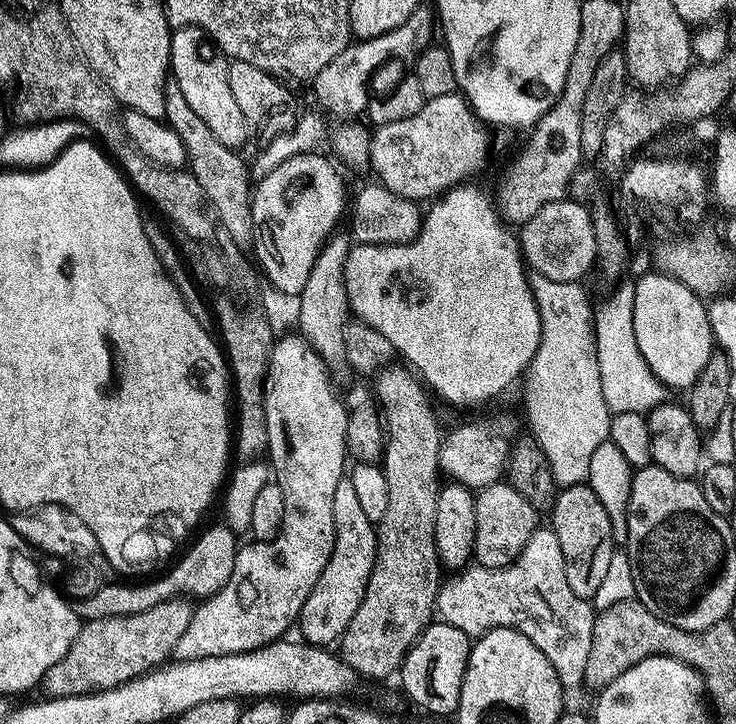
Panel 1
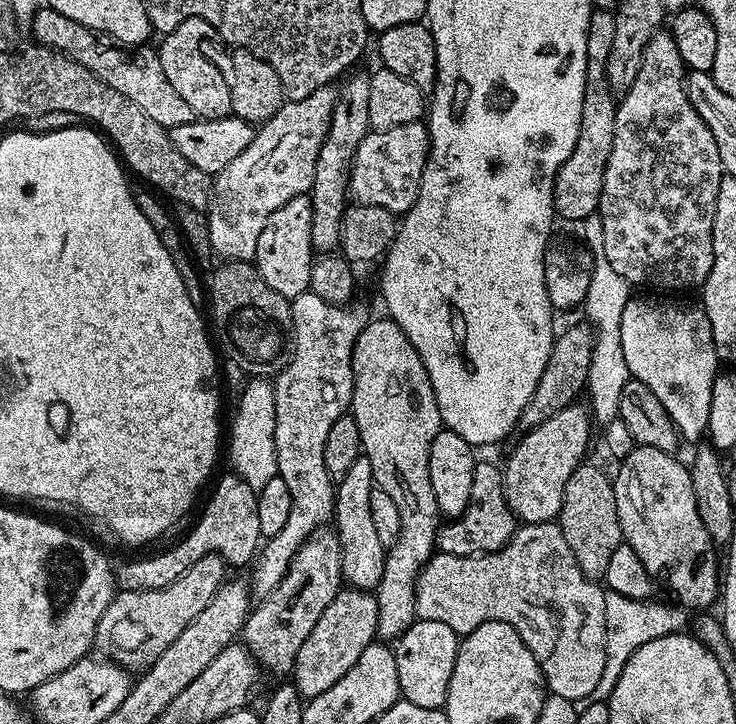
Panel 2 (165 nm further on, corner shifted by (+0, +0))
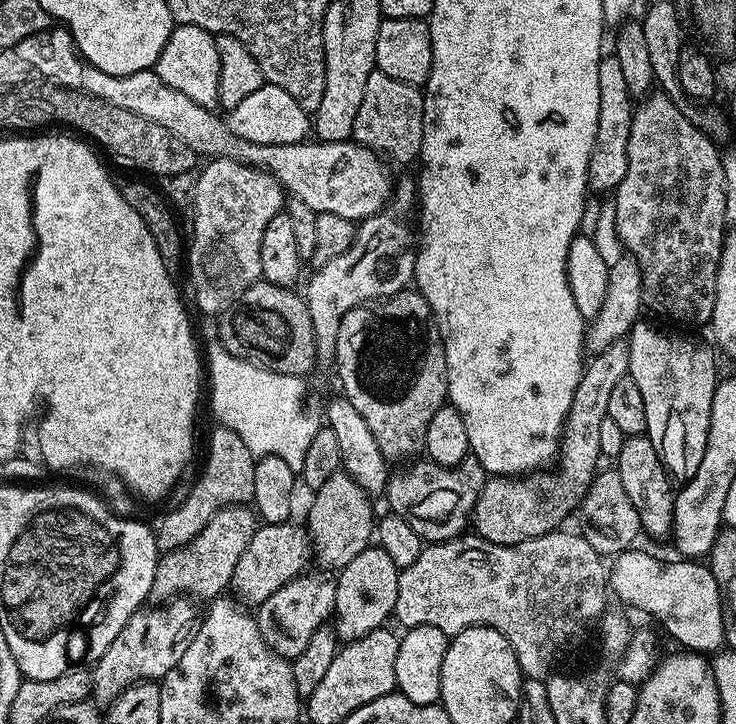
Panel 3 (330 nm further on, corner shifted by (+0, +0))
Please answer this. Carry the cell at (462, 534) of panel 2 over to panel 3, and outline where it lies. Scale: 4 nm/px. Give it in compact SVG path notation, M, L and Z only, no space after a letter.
M471 454L453 468L438 466L427 458L417 459L412 466L409 472L393 471L389 475L386 489L388 504L392 507L389 509L410 522L410 526L414 526L420 539L425 542L457 539L465 531L463 528L469 527L472 511L484 488L484 467Z

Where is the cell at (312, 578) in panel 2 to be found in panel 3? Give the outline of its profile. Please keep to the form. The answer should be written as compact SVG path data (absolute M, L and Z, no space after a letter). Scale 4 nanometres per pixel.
M344 471L330 474L330 479L311 493L312 505L308 508L308 524L306 531L314 549L314 560L321 569L339 570L345 568L350 561L358 558L362 550L366 550L374 540L374 516L372 520L373 497L368 495L354 478Z

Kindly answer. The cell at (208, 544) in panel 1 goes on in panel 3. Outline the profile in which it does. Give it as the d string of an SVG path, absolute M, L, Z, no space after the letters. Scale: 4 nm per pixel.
M216 426L212 432L212 437L208 440L208 457L204 460L204 469L201 470L200 477L193 482L188 497L177 508L170 509L161 518L160 525L155 525L156 546L161 553L173 552L186 547L202 530L202 526L206 526L206 522L210 522L210 518L214 518L214 514L218 514L218 510L229 508L231 504L247 505L254 494L254 466L256 462L257 457L252 456L250 450L246 448L245 443L234 430Z

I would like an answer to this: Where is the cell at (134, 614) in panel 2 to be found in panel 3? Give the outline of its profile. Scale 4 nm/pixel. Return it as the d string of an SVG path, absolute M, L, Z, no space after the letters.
M231 504L218 510L186 547L161 555L156 564L151 599L156 602L175 600L178 596L204 599L204 602L217 599L223 593L220 591L231 585L234 566L238 566L238 558L242 558L242 550L246 550L257 527L258 517L251 507Z

